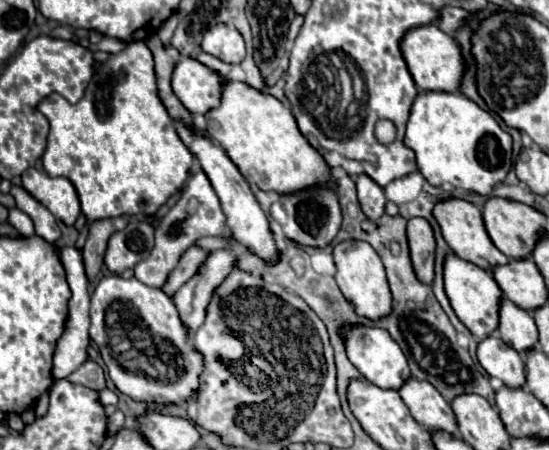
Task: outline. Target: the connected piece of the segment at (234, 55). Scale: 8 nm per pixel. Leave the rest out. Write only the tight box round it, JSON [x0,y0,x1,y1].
[202,23,246,63]

